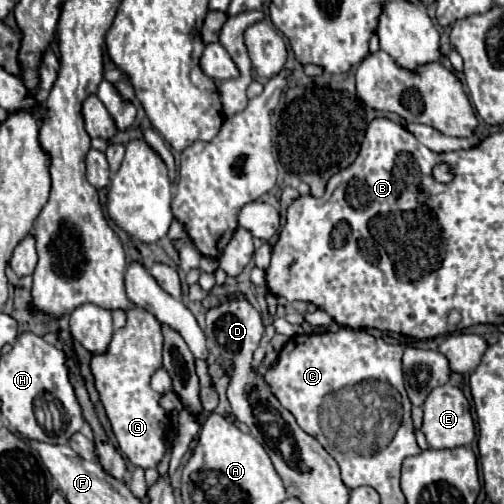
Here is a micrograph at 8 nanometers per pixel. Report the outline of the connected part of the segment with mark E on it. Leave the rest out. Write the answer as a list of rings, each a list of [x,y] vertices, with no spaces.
[[[445,384],[431,390],[431,394],[427,396],[423,404],[423,410],[425,410],[425,416],[423,416],[421,432],[425,434],[431,448],[457,448],[457,446],[467,446],[473,442],[475,438],[473,416],[471,416],[465,394],[457,386]]]

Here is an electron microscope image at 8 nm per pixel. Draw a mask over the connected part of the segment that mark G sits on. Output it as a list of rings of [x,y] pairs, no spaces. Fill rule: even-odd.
[[[135,308],[127,312],[127,324],[115,330],[107,354],[97,354],[91,360],[95,386],[111,420],[119,450],[139,468],[155,468],[165,454],[165,424],[161,422],[167,422],[167,414],[159,406],[159,394],[149,386],[149,378],[161,368],[161,350],[163,334],[159,334],[159,320],[151,312]]]

